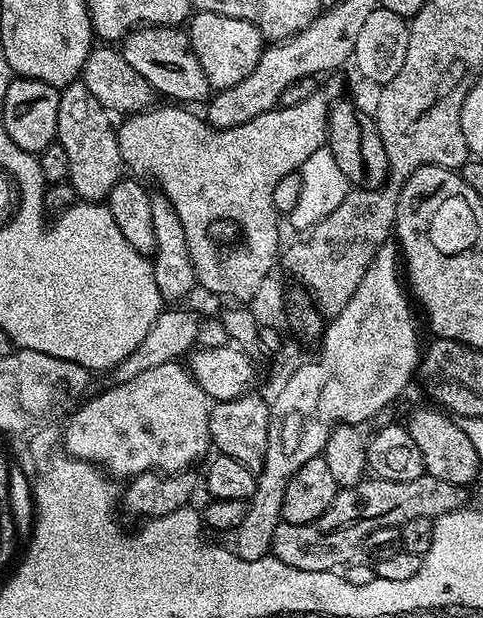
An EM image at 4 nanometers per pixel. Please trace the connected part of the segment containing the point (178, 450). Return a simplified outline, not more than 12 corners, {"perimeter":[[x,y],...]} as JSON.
{"perimeter":[[180,361],[109,384],[64,452],[116,479],[191,470],[210,398]]}

